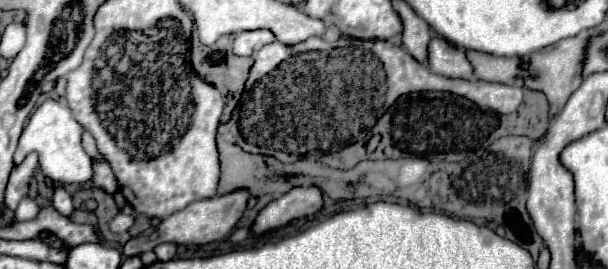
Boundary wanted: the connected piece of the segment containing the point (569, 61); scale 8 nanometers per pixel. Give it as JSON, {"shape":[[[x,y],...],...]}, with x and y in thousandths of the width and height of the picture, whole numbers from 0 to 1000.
{"shape":[[[946,130],[936,145],[926,145],[906,175],[896,175],[890,190],[880,190],[877,204],[870,204],[870,234],[873,234],[873,271],[883,286],[863,286],[863,323],[867,331],[880,331],[890,338],[900,361],[903,383],[903,435],[916,435],[919,413],[929,398],[933,368],[942,353],[942,338],[952,323],[952,309],[959,301],[956,286],[956,212],[959,212],[959,182],[962,182],[962,152],[965,130]]]}

